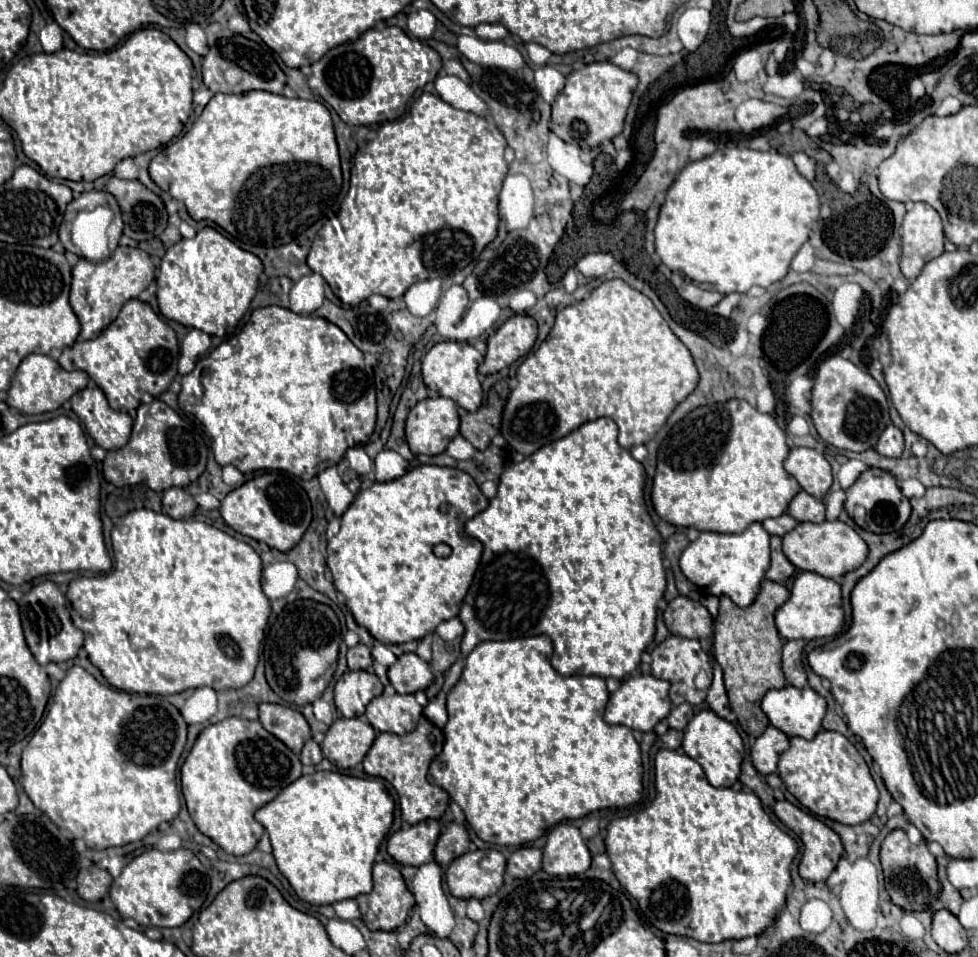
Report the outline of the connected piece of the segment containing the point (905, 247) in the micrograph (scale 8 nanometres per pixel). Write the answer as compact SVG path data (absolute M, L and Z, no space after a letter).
M914 203L902 221L900 269L908 281L916 279L922 267L944 251L940 215L928 203Z

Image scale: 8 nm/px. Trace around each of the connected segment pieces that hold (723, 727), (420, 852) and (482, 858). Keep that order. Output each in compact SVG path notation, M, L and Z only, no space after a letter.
M710 709L696 713L694 719L688 723L688 727L684 729L682 749L686 751L688 757L692 757L694 761L698 761L702 765L708 783L714 787L732 787L732 783L740 775L740 763L742 763L742 755L744 755L742 737L738 735L738 731L732 723L724 721Z
M436 819L420 821L408 829L400 829L388 837L388 853L394 861L402 865L424 865L432 861L434 843L440 835L440 825Z
M476 849L456 857L444 873L448 889L460 899L484 899L502 887L506 857L496 849Z

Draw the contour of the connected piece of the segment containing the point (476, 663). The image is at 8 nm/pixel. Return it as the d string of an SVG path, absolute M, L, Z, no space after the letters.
M546 635L512 639L512 641L478 643L472 649L472 653L466 657L466 667L464 667L458 683L446 695L448 723L444 727L444 745L442 745L442 753L438 757L434 757L428 767L428 781L442 787L460 805L460 809L466 815L468 825L486 843L521 847L542 837L550 827L554 827L560 821L580 819L598 809L626 807L626 805L636 803L642 795L642 759L640 759L640 747L638 747L636 739L632 737L632 729L622 727L622 725L608 725L604 721L604 709L606 709L606 701L610 697L604 679L584 677L584 675L582 677L578 677L578 675L562 677L550 665L550 655L552 655L552 641Z

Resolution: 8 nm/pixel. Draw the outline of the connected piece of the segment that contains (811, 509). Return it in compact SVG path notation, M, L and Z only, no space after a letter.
M798 491L798 495L788 505L788 515L796 521L810 521L810 523L824 523L824 503L808 495L806 491Z

